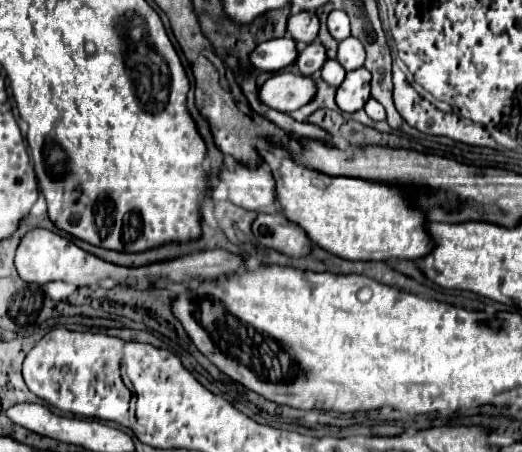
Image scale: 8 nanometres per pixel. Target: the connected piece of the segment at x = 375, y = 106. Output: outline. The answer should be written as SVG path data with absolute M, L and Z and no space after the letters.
M373 97L365 103L365 111L367 111L367 115L369 115L371 119L375 119L375 121L383 121L383 119L385 119L385 109L383 109L383 105L381 105L379 101L375 101Z

